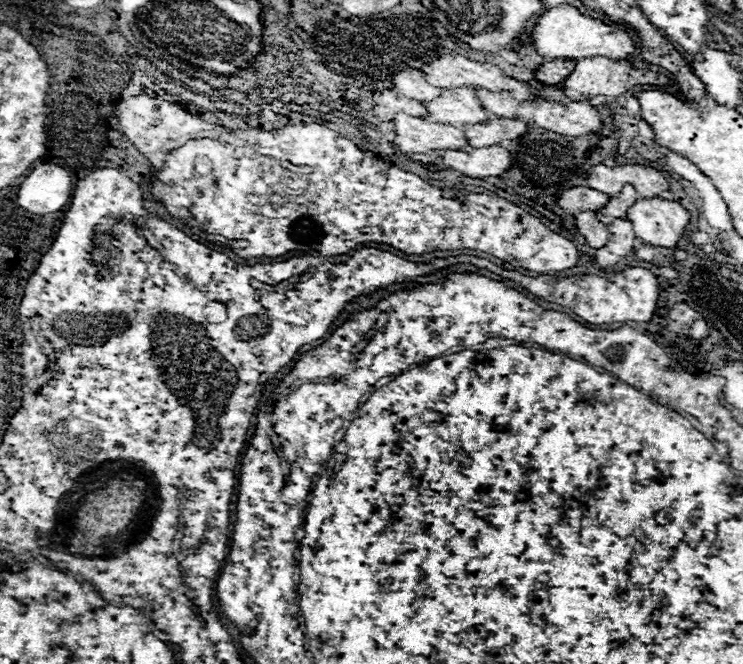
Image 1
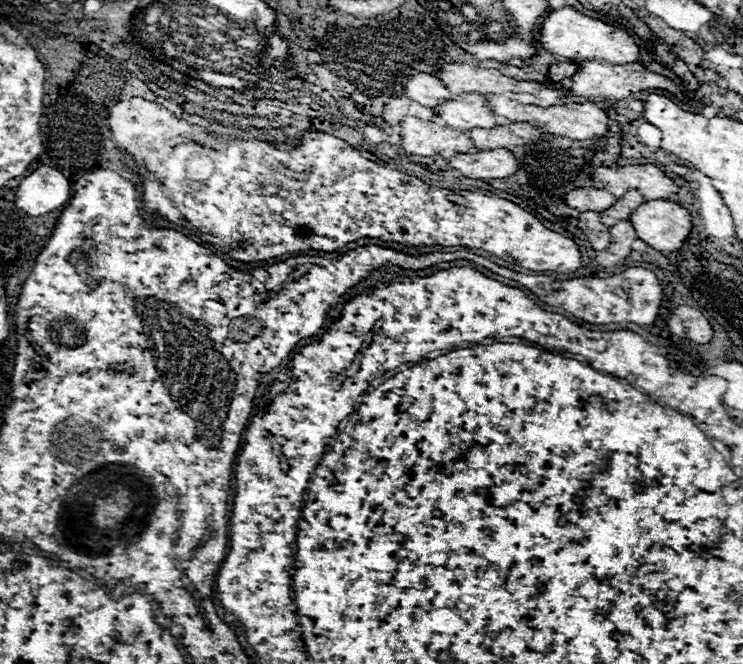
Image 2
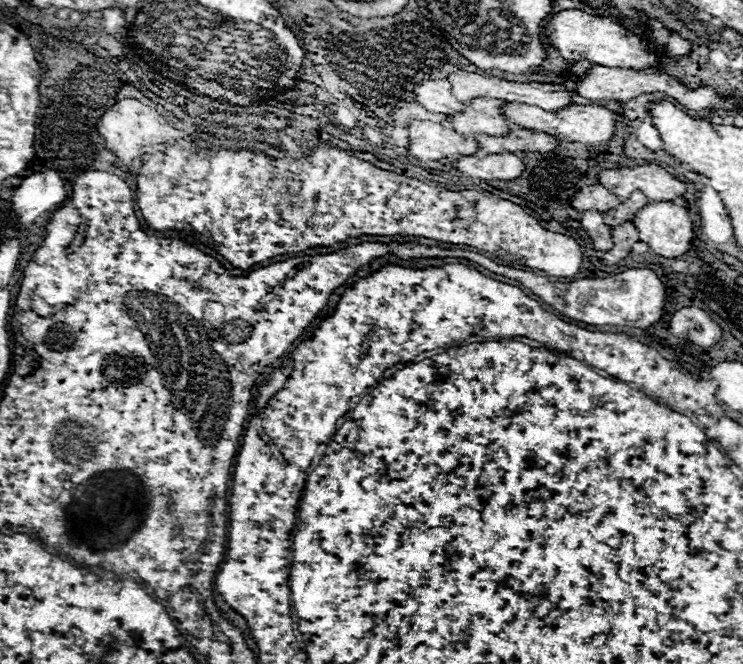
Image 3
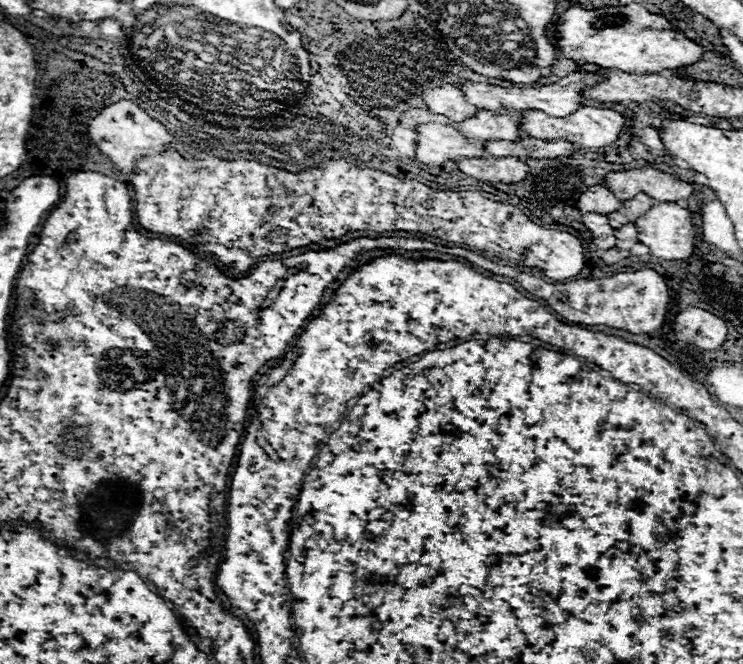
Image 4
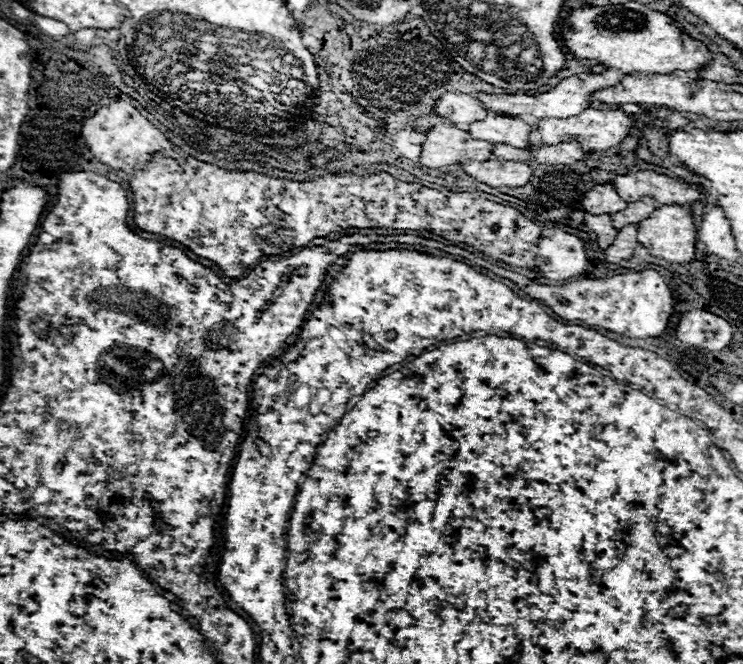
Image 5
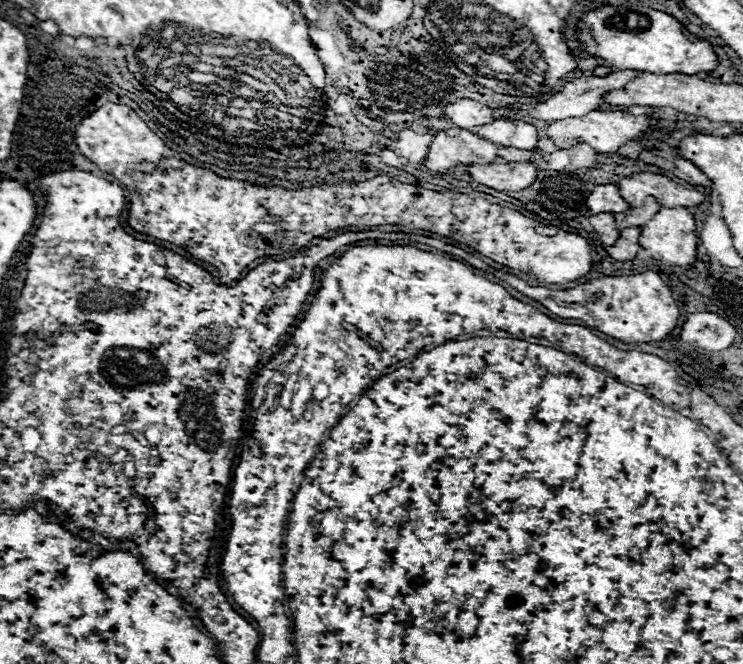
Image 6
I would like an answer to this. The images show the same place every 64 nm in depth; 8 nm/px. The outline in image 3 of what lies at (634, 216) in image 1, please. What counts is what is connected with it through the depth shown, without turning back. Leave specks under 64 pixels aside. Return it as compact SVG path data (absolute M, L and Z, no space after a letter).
M652 202L640 210L632 224L642 242L662 258L684 256L692 248L692 220L686 208L674 202Z

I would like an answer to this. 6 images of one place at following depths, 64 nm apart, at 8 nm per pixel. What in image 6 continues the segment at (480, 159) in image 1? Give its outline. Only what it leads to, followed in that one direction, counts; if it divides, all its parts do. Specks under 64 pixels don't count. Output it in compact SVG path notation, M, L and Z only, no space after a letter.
M510 162L510 164L486 164L468 166L474 182L494 188L498 192L518 192L528 188L536 180L536 166L530 162Z

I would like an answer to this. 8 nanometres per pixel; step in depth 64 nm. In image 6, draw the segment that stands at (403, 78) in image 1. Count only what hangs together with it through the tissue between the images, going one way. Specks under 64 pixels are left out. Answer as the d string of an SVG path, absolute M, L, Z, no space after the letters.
M458 100L454 104L448 104L444 112L446 112L446 118L452 120L452 124L466 130L474 130L476 126L484 126L494 120L492 108L476 100Z

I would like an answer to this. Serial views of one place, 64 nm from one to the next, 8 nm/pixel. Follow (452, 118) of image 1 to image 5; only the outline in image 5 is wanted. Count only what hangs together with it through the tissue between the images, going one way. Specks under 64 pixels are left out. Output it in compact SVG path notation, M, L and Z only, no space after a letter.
M488 114L488 118L470 124L468 132L490 144L510 144L514 148L528 148L532 126L528 126L518 116L498 116Z

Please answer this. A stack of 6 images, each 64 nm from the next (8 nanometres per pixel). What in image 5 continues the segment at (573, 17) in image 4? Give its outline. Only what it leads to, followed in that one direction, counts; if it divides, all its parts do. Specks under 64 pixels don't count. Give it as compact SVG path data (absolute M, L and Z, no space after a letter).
M628 2L626 6L610 4L572 10L564 24L568 26L564 32L564 46L570 54L586 60L598 58L606 68L618 68L626 74L670 74L676 70L694 72L702 70L712 60L712 52L700 40L694 40L678 28L676 20L638 2Z

